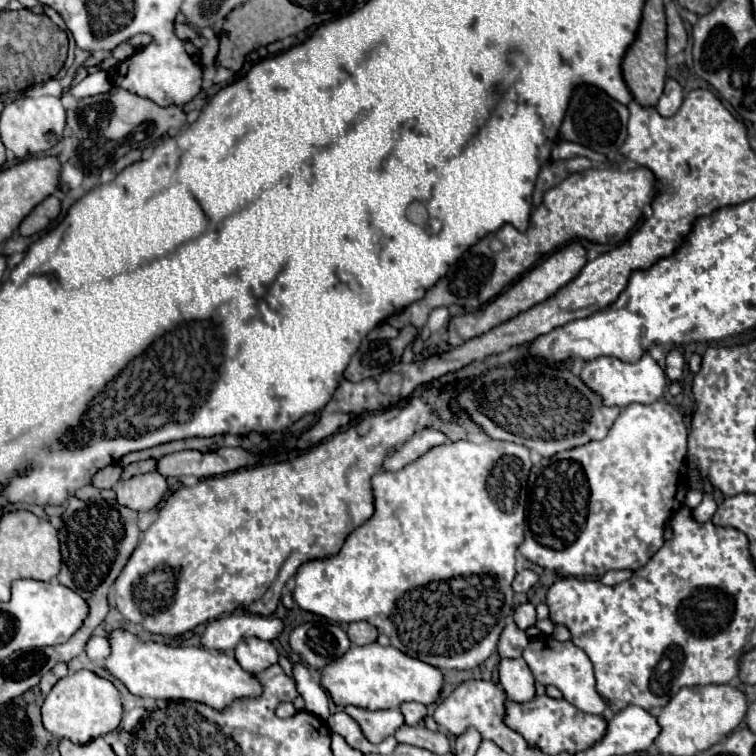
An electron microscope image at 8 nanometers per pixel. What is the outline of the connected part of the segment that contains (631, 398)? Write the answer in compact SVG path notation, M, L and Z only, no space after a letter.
M644 352L642 358L634 364L622 362L618 358L608 358L608 356L588 360L584 370L580 372L580 376L588 388L594 388L594 392L598 392L606 400L606 404L610 404L610 406L618 404L620 408L624 408L632 402L652 404L658 398L662 398L664 388L666 388L666 374L648 352Z

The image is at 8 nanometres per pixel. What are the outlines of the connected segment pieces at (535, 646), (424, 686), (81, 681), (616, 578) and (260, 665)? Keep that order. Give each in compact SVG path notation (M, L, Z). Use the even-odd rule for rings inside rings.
M538 636L536 640L530 640L530 644L524 648L522 656L528 662L536 682L540 682L544 686L556 686L562 692L562 696L582 712L598 714L598 716L606 714L608 702L596 692L592 662L586 656L586 652L582 648L578 648L572 640L560 642L552 636Z
M374 642L366 646L350 646L344 656L320 670L318 682L336 706L352 704L366 710L382 710L398 708L402 702L422 702L426 706L436 702L442 688L442 672L398 652L394 646L380 646Z
M80 670L58 680L42 704L42 722L46 730L50 730L56 738L68 738L74 744L86 744L98 736L116 730L120 718L120 692L110 680L100 678L90 670Z
M610 570L610 572L606 572L604 576L602 576L602 584L606 584L606 586L614 586L614 584L620 584L620 582L624 582L624 580L628 580L632 576L632 572L630 570Z
M244 638L236 648L234 648L234 656L238 660L238 664L248 670L248 672L262 672L266 670L270 664L278 662L278 652L272 646L272 642L260 640L260 638Z

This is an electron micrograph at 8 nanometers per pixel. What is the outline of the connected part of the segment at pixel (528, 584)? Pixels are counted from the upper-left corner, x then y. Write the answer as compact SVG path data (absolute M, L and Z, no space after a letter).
M522 570L516 574L514 582L512 582L512 590L514 592L528 592L534 584L538 582L538 574L532 570Z

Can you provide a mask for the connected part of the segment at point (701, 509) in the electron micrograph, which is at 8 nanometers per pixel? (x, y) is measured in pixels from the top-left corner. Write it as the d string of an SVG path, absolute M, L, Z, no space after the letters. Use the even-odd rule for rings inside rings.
M702 492L702 502L694 508L694 518L698 522L706 522L712 518L712 514L716 512L716 502L712 498L710 492Z

